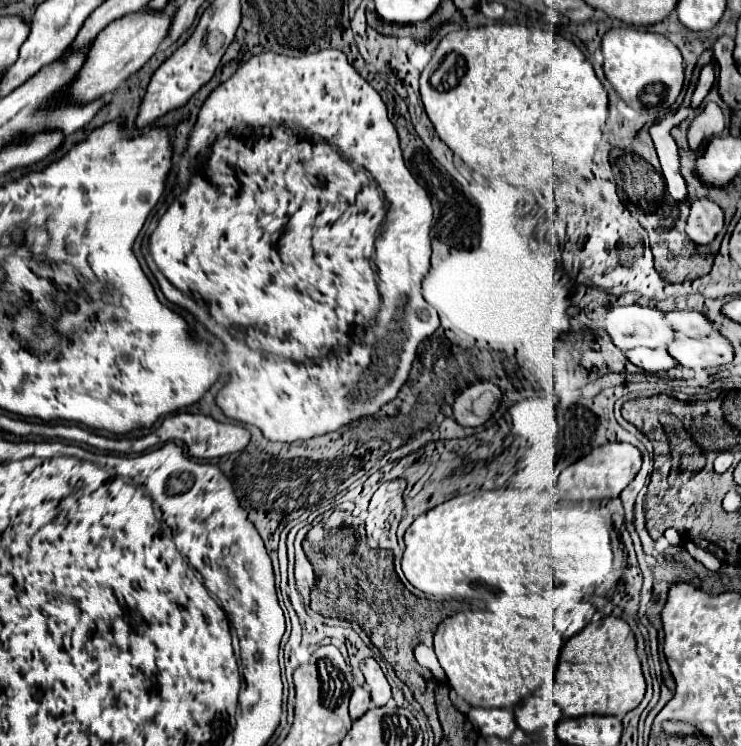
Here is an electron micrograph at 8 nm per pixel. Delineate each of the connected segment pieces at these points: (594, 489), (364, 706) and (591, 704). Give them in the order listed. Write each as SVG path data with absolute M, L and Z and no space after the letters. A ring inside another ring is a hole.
M606 443L572 463L560 473L558 487L574 499L608 499L618 497L642 467L642 453L630 443Z
M356 685L350 697L350 717L352 721L360 719L370 709L370 689L368 685Z
M616 617L600 619L598 623L588 623L580 633L576 633L562 647L560 663L554 673L554 701L562 707L566 717L580 717L588 713L596 715L626 715L644 699L646 681L642 675L642 665L636 657L636 639L626 621Z

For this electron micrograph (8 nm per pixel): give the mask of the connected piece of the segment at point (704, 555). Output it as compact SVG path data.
M686 541L684 547L686 547L686 551L688 551L696 561L700 561L706 569L710 569L710 571L718 571L718 569L720 569L722 561L720 561L718 557L714 557L712 553L708 553L706 549L700 549L700 547L698 547L696 543L692 543L692 541Z

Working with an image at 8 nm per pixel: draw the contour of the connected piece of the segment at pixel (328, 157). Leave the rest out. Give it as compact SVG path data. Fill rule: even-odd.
M325 49L325 50L320 50L320 51L318 51L318 53L311 53L311 54L309 54L309 53L302 53L302 55L300 55L300 59L294 59L294 57L284 57L284 55L276 55L276 53L262 53L262 55L256 55L256 57L252 57L252 59L250 59L250 61L246 61L246 63L244 63L244 65L242 65L242 67L240 67L240 69L238 69L238 71L236 71L236 73L234 73L234 75L232 75L232 77L230 77L230 79L228 79L228 81L224 81L224 83L222 83L222 85L220 85L220 87L218 87L218 89L216 89L216 91L212 91L212 95L210 95L210 97L208 97L208 99L206 99L206 103L204 103L204 107L202 107L202 111L200 111L200 115L198 115L198 121L196 121L196 125L194 125L194 133L192 133L192 137L190 137L190 145L188 145L188 151L185 151L185 152L184 152L184 153L183 153L183 154L182 154L182 158L181 158L181 160L180 160L180 163L179 163L179 171L178 171L178 175L177 175L177 183L176 183L176 185L175 185L175 187L174 187L174 189L173 189L173 191L172 191L172 195L173 195L173 196L175 196L175 197L178 197L178 196L179 196L179 195L180 195L180 197L178 197L178 199L176 199L176 201L174 201L174 203L172 203L172 205L170 205L170 207L168 207L168 211L166 211L166 213L164 213L164 215L160 215L160 219L158 219L158 227L156 227L156 231L154 231L154 233L152 233L152 237L150 237L150 249L152 249L152 255L154 255L154 261L156 261L156 265L158 265L158 267L160 267L160 271L162 271L162 273L164 273L164 275L166 275L166 277L168 277L168 281L172 281L172 303L178 303L178 305L182 305L182 307L186 307L186 309L188 309L188 311L192 311L192 313L194 313L194 315L196 315L196 319L200 319L200 321L202 321L202 323L204 323L204 309L202 309L202 307L200 307L200 305L198 305L198 303L196 303L196 301L194 301L194 297L198 297L198 295L200 295L200 297L202 297L202 299L204 299L204 303L206 303L206 305L208 305L208 311L210 311L210 315L212 315L212 317L214 317L214 319L218 319L218 321L220 321L220 323L224 323L224 325L232 325L232 327L236 327L236 329L240 329L240 327L242 327L242 329L240 329L240 331L242 331L242 333L244 333L244 339L246 339L246 343L248 343L248 345L250 345L250 347L252 347L252 349L250 349L250 347L248 347L248 345L246 345L246 343L244 343L244 341L240 341L240 339L238 339L238 341L228 341L228 343L230 343L230 345L228 345L228 343L226 343L226 347L228 347L228 351L230 351L230 355L232 355L232 359L230 359L230 365L234 365L234 369L232 369L232 373L230 373L230 375L232 375L232 381L230 381L230 383L228 383L228 385L226 385L226 387L224 387L224 389L222 389L222 391L220 391L220 393L218 393L218 397L216 397L216 403L218 403L218 405L220 405L220 407L222 407L222 411L224 411L224 413L226 413L226 415L228 415L228 417L230 417L230 419L236 419L236 421L242 421L242 423L246 423L246 425L256 425L256 427L260 427L260 429L262 429L262 433L264 433L264 437L266 437L266 439L270 439L270 441L282 441L282 443L292 443L292 441L296 441L296 439L310 439L310 437L314 437L314 435L322 435L322 433L328 433L328 431L334 431L334 429L338 429L338 427L342 427L342 425L346 425L346 423L350 423L350 421L352 421L352 419L360 419L360 417L370 417L370 415L374 415L374 413L376 413L376 411L378 411L378 409L380 409L380 407L382 407L382 405L384 405L384 403L388 403L388 401L392 401L392 399L394 399L394 397L396 397L396 395L398 395L398 391L400 391L400 387L402 387L402 385L404 385L404 383L406 383L406 379L408 379L408 371L410 371L410 367L412 367L412 361L414 361L414 353L416 353L416 347L418 347L418 343L420 343L420 341L422 341L422 339L424 339L424 337L428 337L428 335L430 335L430 331L436 331L436 329L438 329L438 327L440 327L440 317L438 317L438 313L436 313L436 309L434 309L434 307L432 307L432 305L430 305L430 303L426 303L426 299L424 299L424 297L422 297L422 281L424 281L424 277L426 277L426 275L428 275L428 271L430 271L430 241L432 241L432 239L430 239L430 229L432 229L432 221L434 221L434 215L432 215L432 203L430 203L430 199L428 199L428 195L426 195L426 191L424 191L424 187L422 187L422 185L418 185L418 183L416 183L416 179L414 179L414 177L412 177L412 175L410 175L410 171L408 171L408 169L406 169L406 165L404 165L404 159L402 159L402 151L400 151L400 143L398 143L398 135L396 135L396 129L394 129L394 125L392 125L392 123L390 123L390 119L388 119L388 111L386 111L386 105L384 105L384 101L382 101L382 99L380 99L380 95L378 95L378 93L376 93L376 91L374 91L374 89L372 89L372 87L370 87L370 85L368 85L368 81L366 81L366 79L362 79L362 77L360 77L360 75L358 75L358 73L356 73L356 69L354 69L354 67L352 67L352 65L350 65L350 63L348 63L348 61L346 61L346 55L344 55L344 53L342 53L342 51L340 51L340 50L337 50L337 49ZM264 125L286 125L286 127L290 127L290 129L296 129L296 131L302 131L302 133L308 133L308 137L312 137L312 139L316 139L316 141L324 141L324 143L328 143L328 145L312 145L312 143L308 143L308 141L300 141L300 139L298 139L298 137L296 137L296 135L294 135L294 133L292 133L292 131L280 131L280 129L272 129L272 127L268 127L268 129L258 129L258 131L252 131L252 133L248 133L248 135L244 135L244 137L242 137L242 139L236 139L236 137L224 137L224 135L226 135L226 133L230 133L230 131L238 131L238 127L264 127ZM206 135L218 135L218 139L220 139L220 137L222 137L222 139L220 139L220 141L218 141L218 145L212 145L212 149L210 149L210 151L208 151L208 149L204 149L204 147L206 147ZM192 151L200 151L200 155L196 155L196 157L200 157L200 161L202 161L202 159L204 159L204 157L206 157L206 153L208 153L208 159L204 159L204 161L202 161L202 165L198 165L198 167L196 167L196 171L194 171L194 173L192 173L192 172L193 172L193 171L190 171L190 170L188 170L188 166L189 166L189 164L186 164L186 159L188 159L188 157L190 157L190 155L194 155L194 153L192 153ZM372 253L374 253L374 263L376 263L376 277L378 277L378 285L376 285L376 277L374 277L374 273L372 273L372 265L370 265L370 259L372 259ZM370 393L376 393L376 397L374 397L374 399L372 399L372 397L368 397L368 395L370 395Z

